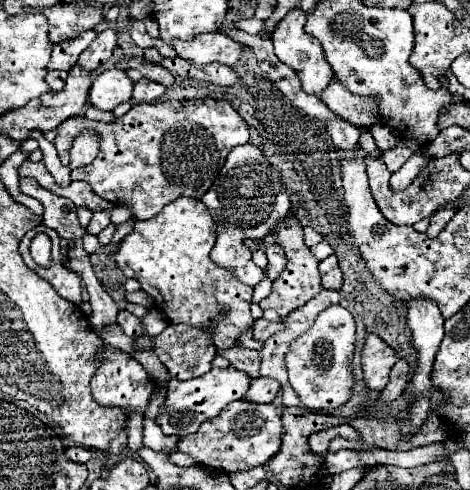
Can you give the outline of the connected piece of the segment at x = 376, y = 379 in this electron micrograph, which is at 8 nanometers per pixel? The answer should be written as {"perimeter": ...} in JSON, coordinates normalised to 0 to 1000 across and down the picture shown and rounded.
{"perimeter":[[[785,682],[768,731],[772,731],[772,759],[781,788],[794,796],[815,796],[823,788],[832,751],[849,735],[849,722],[806,686]]]}

